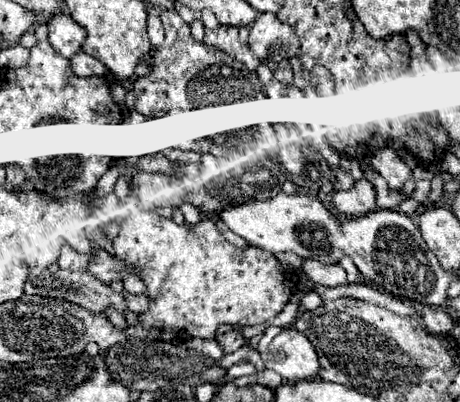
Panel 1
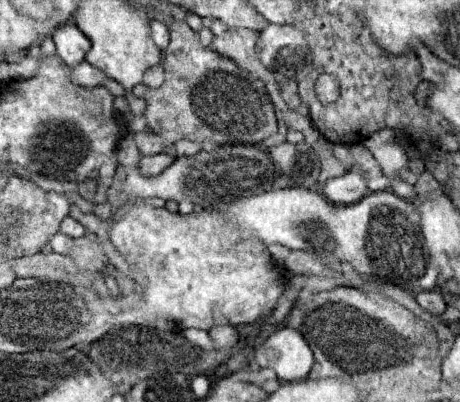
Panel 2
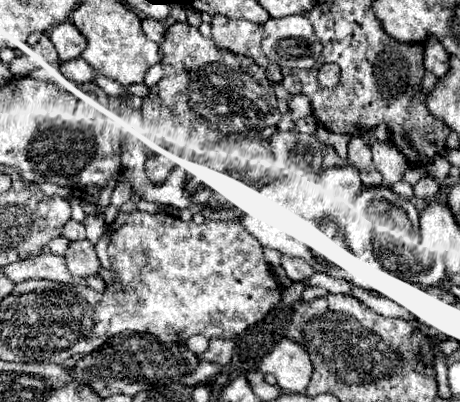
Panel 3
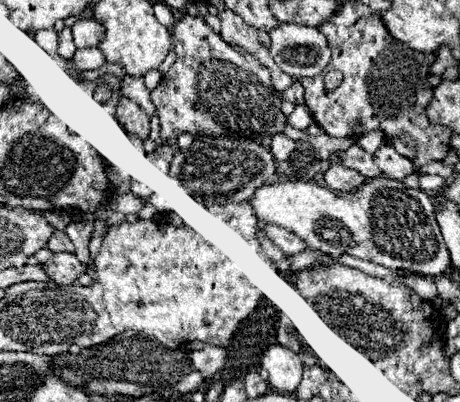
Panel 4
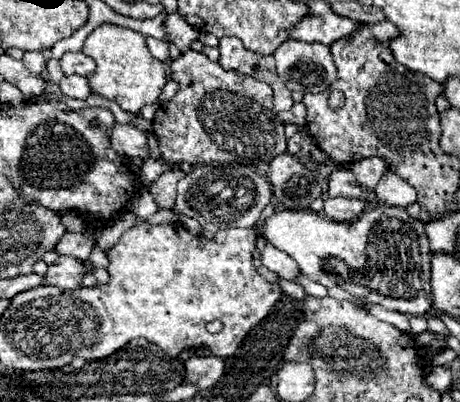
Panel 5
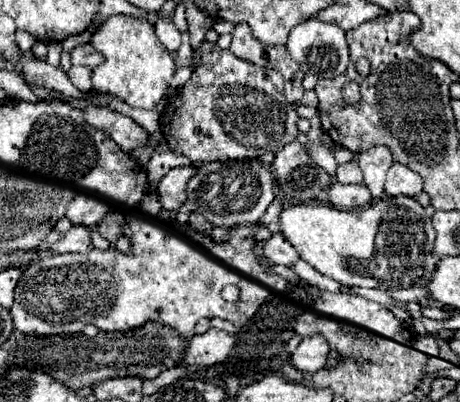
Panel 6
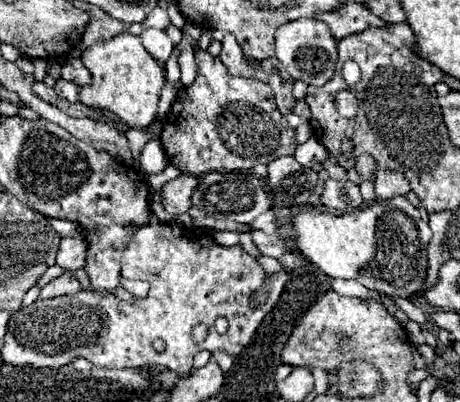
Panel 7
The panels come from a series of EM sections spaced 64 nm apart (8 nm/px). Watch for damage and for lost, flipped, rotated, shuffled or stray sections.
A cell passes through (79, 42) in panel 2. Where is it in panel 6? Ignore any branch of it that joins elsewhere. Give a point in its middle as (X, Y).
(88, 55)

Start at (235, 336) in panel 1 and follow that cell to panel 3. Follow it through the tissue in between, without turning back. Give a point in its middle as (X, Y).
(221, 350)

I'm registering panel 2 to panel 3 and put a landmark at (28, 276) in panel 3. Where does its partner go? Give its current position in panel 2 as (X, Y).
(25, 273)

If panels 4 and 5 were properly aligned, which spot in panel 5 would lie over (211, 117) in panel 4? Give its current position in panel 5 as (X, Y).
(213, 143)

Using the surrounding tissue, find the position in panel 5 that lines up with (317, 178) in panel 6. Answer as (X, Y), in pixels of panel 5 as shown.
(307, 191)

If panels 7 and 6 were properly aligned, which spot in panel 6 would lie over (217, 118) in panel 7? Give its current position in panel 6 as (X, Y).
(224, 106)

